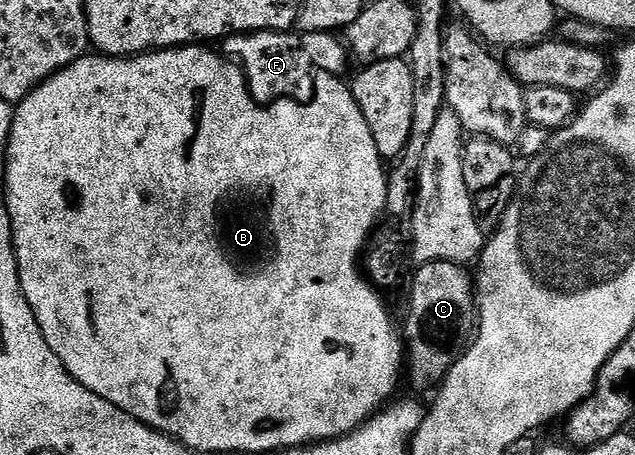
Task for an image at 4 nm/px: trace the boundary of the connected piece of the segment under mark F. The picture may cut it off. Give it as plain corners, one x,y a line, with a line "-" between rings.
259,31
235,33
223,41
222,53
238,62
247,80
252,98
264,106
277,100
290,99
298,104
311,104
315,97
315,71
302,41
289,32

